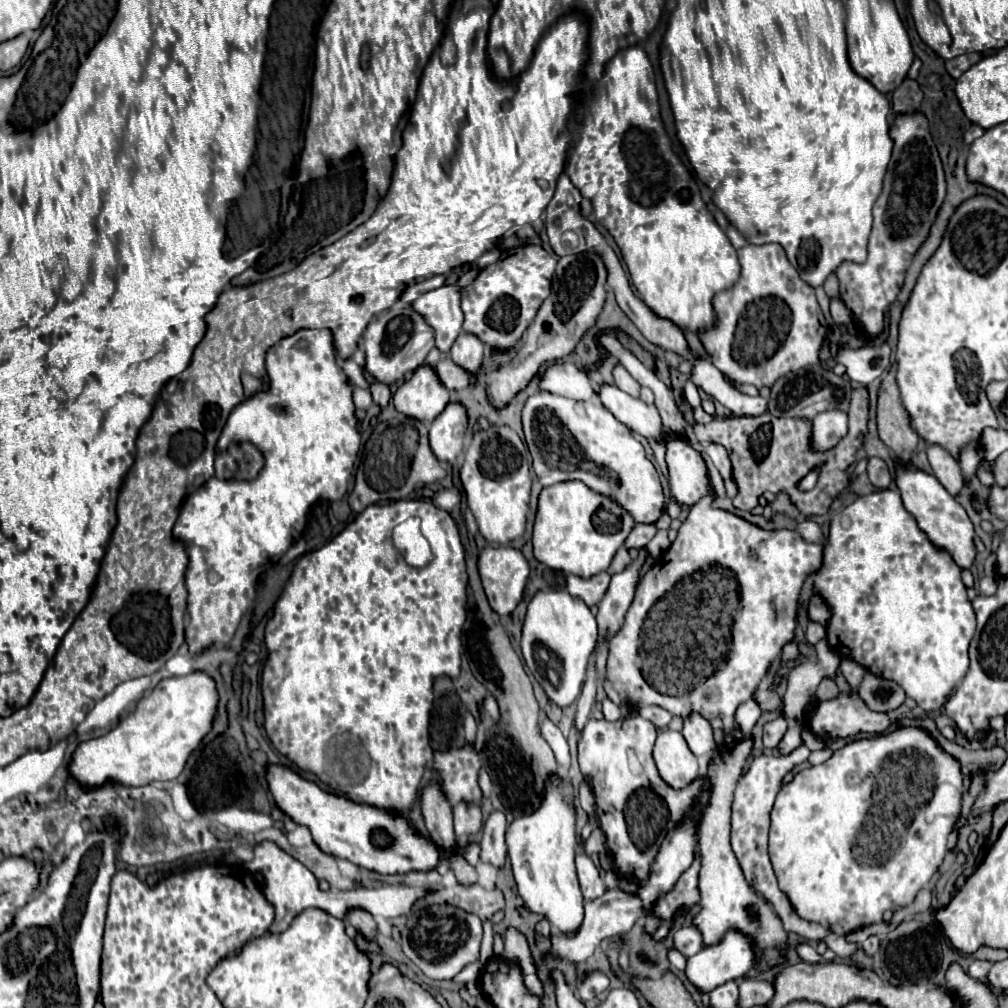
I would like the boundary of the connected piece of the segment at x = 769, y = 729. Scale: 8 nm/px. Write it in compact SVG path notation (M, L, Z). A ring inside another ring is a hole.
M782 716L772 720L772 722L768 722L764 726L764 746L766 748L776 748L784 732L786 732L786 720Z

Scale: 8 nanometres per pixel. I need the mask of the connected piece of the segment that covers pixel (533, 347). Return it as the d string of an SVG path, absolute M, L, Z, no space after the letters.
M570 254L558 260L556 274L552 278L552 292L540 306L536 318L528 326L528 330L522 336L520 346L516 352L512 352L512 358L508 364L504 364L500 370L494 370L484 376L484 384L488 390L488 396L496 408L506 406L518 390L522 390L532 378L538 376L538 370L544 362L564 358L568 356L582 334L594 326L598 314L602 312L604 298L606 298L606 268L596 254Z

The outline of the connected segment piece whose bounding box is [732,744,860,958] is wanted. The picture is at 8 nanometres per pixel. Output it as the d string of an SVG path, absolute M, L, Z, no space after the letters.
M802 744L800 748L796 748L794 752L790 752L788 756L756 756L748 768L748 772L740 778L736 790L734 790L734 804L732 804L732 850L740 862L740 868L744 872L744 878L748 880L748 884L752 888L756 888L774 908L774 912L780 916L784 930L788 932L796 932L800 934L804 940L808 942L820 942L824 940L828 944L830 950L834 950L838 956L842 958L850 958L854 952L858 952L860 944L852 944L846 942L842 936L836 936L834 932L826 930L824 926L816 924L816 922L808 922L796 916L794 908L790 906L790 900L786 898L786 894L778 888L778 880L774 876L770 858L768 858L768 828L770 828L770 810L774 804L774 798L778 794L778 790L782 788L782 778L784 774L788 774L796 764L808 760L810 750Z

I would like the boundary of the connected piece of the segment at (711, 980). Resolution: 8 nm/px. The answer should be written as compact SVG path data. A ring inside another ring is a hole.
M728 930L724 934L724 940L720 940L720 944L708 946L702 952L698 952L696 956L688 958L686 976L700 992L712 992L716 986L720 986L728 980L742 978L752 968L754 960L756 960L756 946L752 944L752 940L748 940L748 936L744 936L742 932Z

